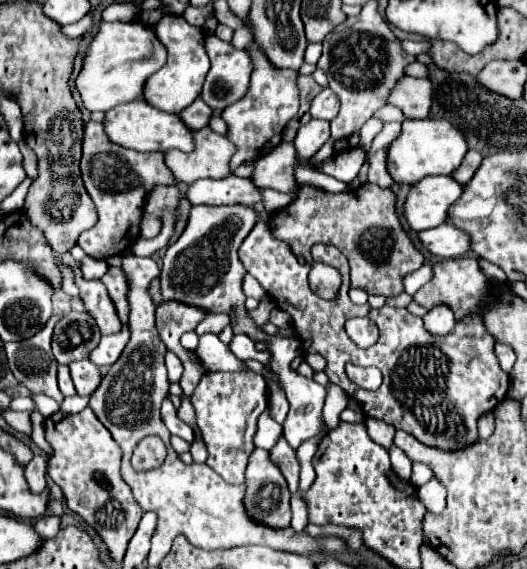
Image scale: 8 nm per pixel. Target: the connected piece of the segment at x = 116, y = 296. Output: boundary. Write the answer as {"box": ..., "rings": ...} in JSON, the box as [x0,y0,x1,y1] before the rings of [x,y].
{"box":[101,267,129,325],"rings":[[[109,267],[109,271],[101,277],[101,281],[105,283],[109,297],[115,303],[119,321],[125,325],[129,319],[129,301],[127,301],[127,291],[129,291],[129,283],[127,283],[127,275],[121,267]]]}

